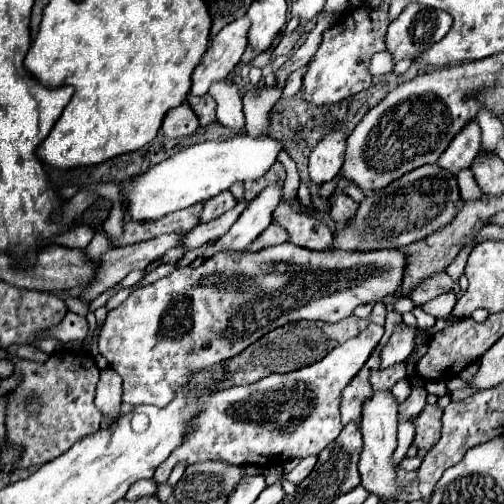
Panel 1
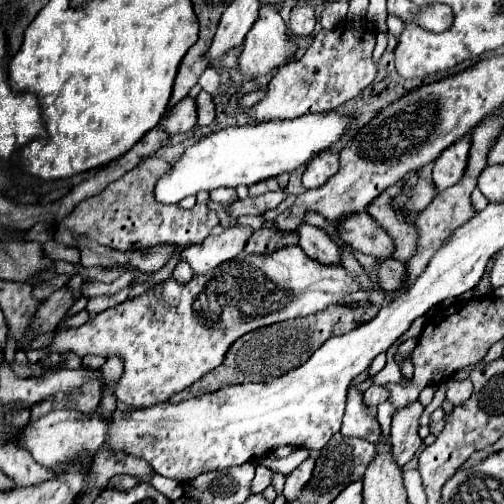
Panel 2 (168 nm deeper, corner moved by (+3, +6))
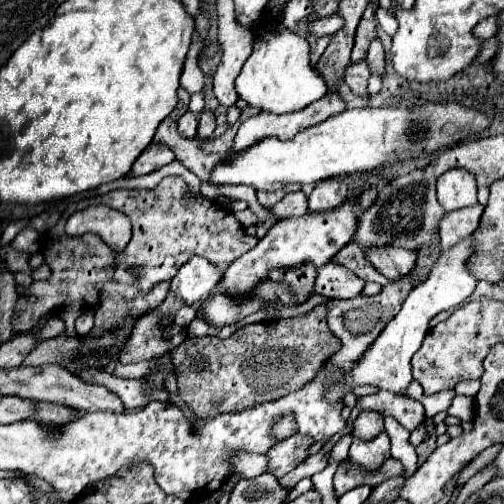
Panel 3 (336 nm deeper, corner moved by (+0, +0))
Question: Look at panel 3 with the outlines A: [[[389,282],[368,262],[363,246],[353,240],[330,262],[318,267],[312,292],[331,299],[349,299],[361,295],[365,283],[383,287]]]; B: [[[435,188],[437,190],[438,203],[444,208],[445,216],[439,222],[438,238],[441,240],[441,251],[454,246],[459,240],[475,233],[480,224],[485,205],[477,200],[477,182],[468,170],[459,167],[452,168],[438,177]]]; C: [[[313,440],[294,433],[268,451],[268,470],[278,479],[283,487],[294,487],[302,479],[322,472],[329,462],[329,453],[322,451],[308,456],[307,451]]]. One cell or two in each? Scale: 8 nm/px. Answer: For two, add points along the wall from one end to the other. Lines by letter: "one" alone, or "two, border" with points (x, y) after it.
A: two, border (331, 261), (348, 267), (364, 283)
B: two, border (477, 203), (461, 207), (445, 213)
C: two, border (308, 456), (283, 476), (277, 478)

